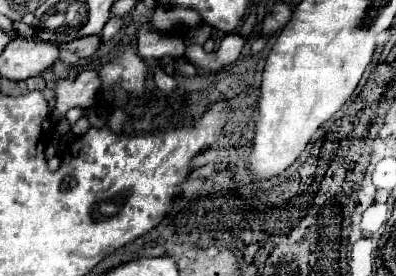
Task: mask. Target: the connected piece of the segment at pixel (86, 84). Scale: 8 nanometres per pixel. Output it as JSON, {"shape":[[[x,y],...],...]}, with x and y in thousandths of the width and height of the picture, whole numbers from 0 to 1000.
{"shape":[[[215,254],[194,275],[189,297],[169,297],[164,283],[139,283],[139,391],[134,428],[139,449],[154,449],[174,391],[189,384],[235,384],[250,333],[250,283],[240,254]]]}

